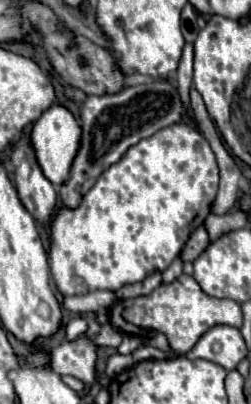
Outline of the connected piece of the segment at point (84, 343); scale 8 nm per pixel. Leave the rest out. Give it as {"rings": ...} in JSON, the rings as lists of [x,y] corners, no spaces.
{"rings":[[[97,314],[97,318],[87,324],[85,334],[53,348],[51,360],[49,360],[51,370],[55,370],[57,374],[71,374],[81,382],[85,382],[87,386],[91,386],[95,380],[95,342],[93,340],[103,324],[107,324],[107,316]]]}

